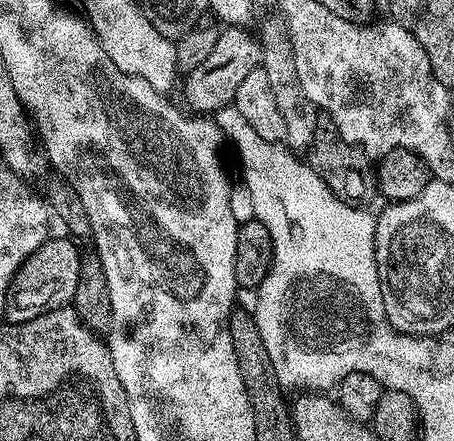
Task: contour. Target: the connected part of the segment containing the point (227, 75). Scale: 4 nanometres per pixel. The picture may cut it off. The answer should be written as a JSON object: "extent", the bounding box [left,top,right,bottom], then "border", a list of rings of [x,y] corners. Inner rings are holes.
{"extent":[182,26,260,114],"border":[[[224,26],[220,28],[218,40],[207,59],[191,69],[182,80],[184,96],[193,108],[193,113],[210,114],[220,112],[231,105],[238,94],[238,86],[250,74],[250,70],[260,67],[260,42],[247,27]]]}

